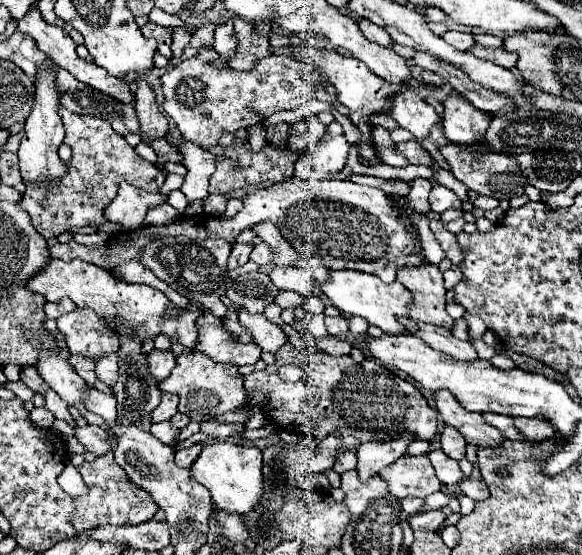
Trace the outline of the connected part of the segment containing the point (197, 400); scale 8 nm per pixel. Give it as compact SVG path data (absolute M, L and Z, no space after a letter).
M199 351L181 353L171 375L159 383L159 389L179 395L179 411L199 423L235 411L247 403L247 391L243 387L243 375L239 373L239 367L229 363L215 363Z

